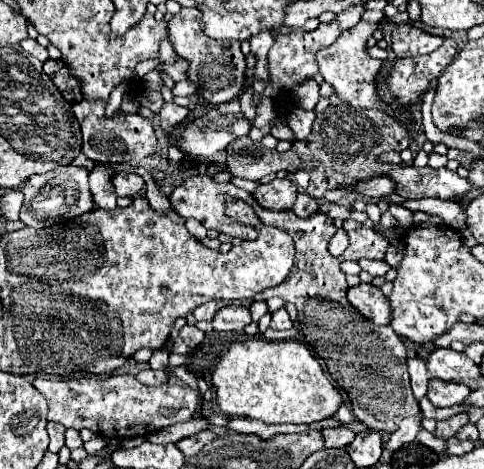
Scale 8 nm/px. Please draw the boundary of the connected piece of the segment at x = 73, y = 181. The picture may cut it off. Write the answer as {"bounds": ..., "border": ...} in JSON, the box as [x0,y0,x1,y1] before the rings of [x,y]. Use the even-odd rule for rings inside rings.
{"bounds":[19,165,93,229],"border":[[[65,165],[61,169],[43,173],[43,175],[31,175],[21,191],[25,193],[23,207],[19,213],[19,219],[27,227],[35,229],[45,229],[55,225],[59,219],[71,219],[77,215],[83,215],[93,209],[91,201],[91,191],[89,191],[89,171],[85,167],[75,167],[75,165]]]}

